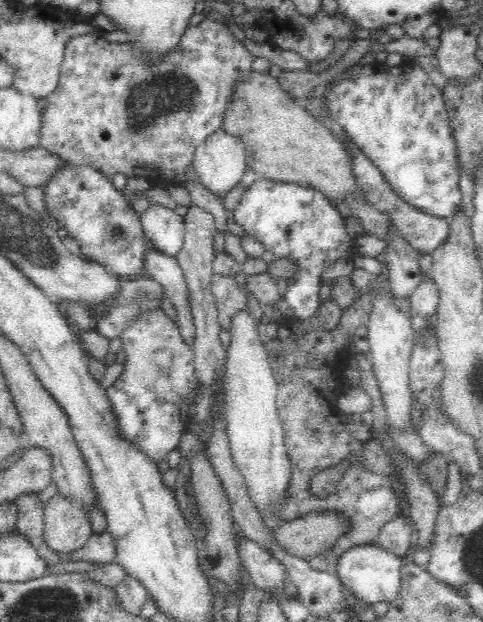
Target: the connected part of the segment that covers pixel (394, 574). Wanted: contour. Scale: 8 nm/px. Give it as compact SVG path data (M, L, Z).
M376 543L357 545L341 553L338 558L335 575L339 578L342 585L345 585L353 595L365 604L385 601L393 603L401 595L401 569L404 558L391 554L381 549Z

